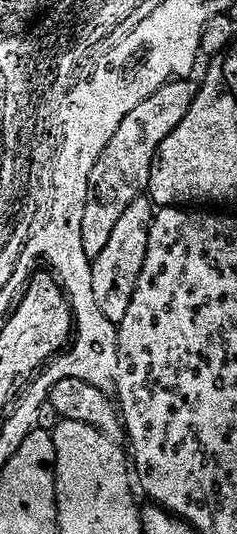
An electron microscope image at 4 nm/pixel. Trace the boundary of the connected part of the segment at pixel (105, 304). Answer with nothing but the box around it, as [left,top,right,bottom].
[92,198,152,325]

